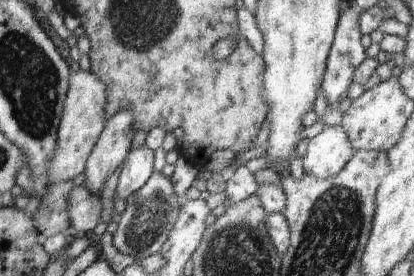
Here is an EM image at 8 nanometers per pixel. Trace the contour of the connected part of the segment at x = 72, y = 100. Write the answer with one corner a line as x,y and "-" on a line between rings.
79,69
78,72
70,73
68,91
58,126
57,150
48,166
50,184
73,180
86,170
87,159
101,136
107,119
105,105
105,87
91,71

